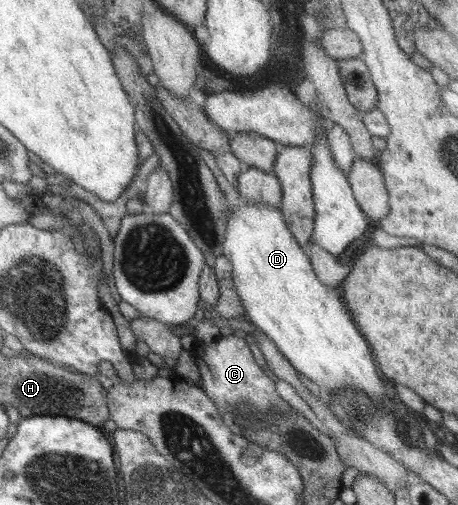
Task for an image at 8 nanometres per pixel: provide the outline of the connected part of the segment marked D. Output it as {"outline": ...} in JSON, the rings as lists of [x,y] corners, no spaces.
{"outline":[[[244,202],[232,211],[227,211],[225,238],[223,238],[223,255],[232,266],[230,277],[241,298],[245,317],[261,329],[276,344],[277,349],[291,362],[297,373],[301,373],[317,383],[321,389],[323,400],[329,398],[331,390],[339,390],[341,386],[351,386],[369,394],[371,398],[390,401],[387,389],[383,387],[377,365],[373,361],[373,353],[369,343],[353,321],[350,311],[341,298],[340,289],[325,286],[315,275],[306,248],[299,245],[293,232],[285,224],[285,218],[277,206],[249,204]]]}

